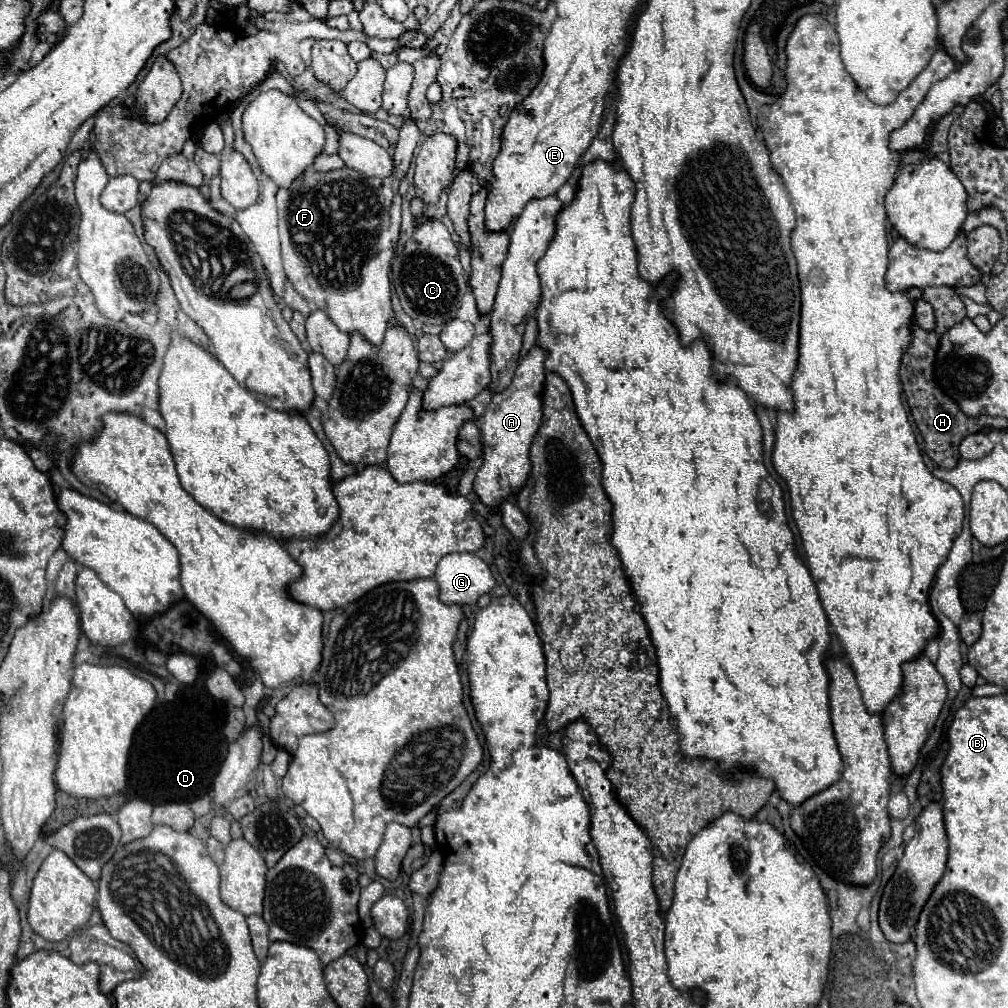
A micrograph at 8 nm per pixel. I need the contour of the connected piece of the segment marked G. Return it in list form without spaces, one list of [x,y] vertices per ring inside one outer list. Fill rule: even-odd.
[[[468,552],[444,556],[438,562],[434,580],[440,586],[440,602],[462,606],[476,604],[476,600],[496,584],[488,564]]]

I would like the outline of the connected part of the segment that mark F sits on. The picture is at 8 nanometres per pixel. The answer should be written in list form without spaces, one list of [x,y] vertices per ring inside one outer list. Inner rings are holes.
[[[412,120],[400,128],[400,140],[394,156],[394,174],[388,178],[368,178],[362,172],[340,168],[332,172],[316,172],[306,168],[290,188],[280,188],[276,192],[278,202],[278,228],[282,242],[282,260],[284,270],[298,294],[302,294],[316,308],[324,310],[332,322],[346,334],[358,330],[372,344],[384,340],[388,322],[392,320],[390,304],[390,260],[394,256],[394,246],[400,236],[400,204],[402,196],[398,194],[398,184],[404,180],[414,148],[418,144],[420,132]]]

